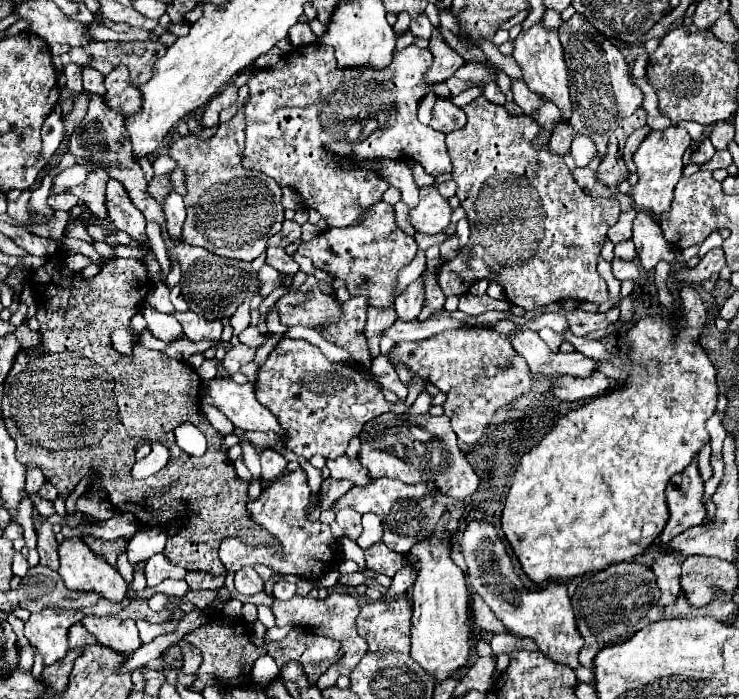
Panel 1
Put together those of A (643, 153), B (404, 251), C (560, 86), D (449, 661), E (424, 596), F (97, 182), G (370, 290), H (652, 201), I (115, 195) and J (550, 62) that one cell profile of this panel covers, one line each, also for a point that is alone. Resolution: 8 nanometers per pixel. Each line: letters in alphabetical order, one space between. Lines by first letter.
A H
B G
C J
D E
F
I

